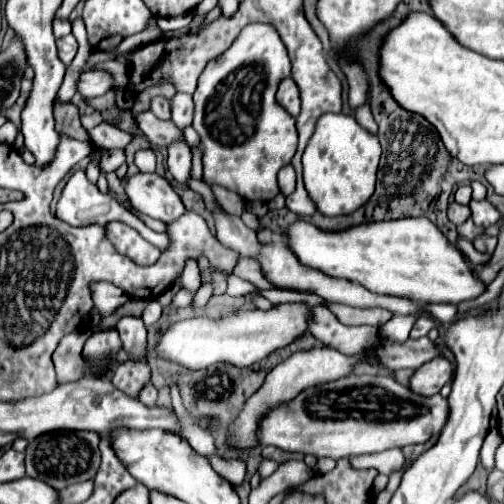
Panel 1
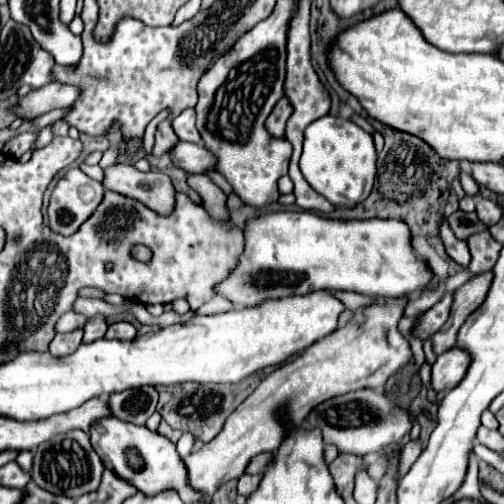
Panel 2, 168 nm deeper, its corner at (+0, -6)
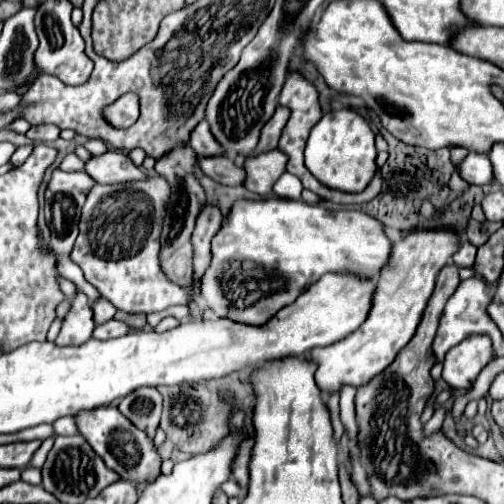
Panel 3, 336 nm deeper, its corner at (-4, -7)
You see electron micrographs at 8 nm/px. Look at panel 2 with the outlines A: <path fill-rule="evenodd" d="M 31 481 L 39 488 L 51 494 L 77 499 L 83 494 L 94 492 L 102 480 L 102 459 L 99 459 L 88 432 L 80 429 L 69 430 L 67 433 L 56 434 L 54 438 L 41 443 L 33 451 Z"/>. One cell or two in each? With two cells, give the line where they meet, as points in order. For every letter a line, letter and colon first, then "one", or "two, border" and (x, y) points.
A: one

